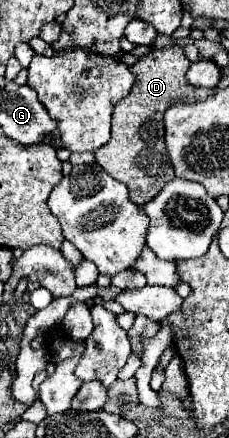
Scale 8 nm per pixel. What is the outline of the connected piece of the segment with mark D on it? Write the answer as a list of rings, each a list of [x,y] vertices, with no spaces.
[[[183,47],[155,49],[139,57],[139,61],[131,67],[135,85],[131,87],[129,95],[123,97],[113,109],[111,139],[95,151],[97,165],[113,179],[129,187],[129,199],[135,205],[145,205],[165,187],[165,183],[175,179],[163,141],[163,113],[173,103],[195,103],[207,99],[213,93],[213,89],[199,89],[187,83],[185,73],[189,65],[191,61],[185,57]]]

